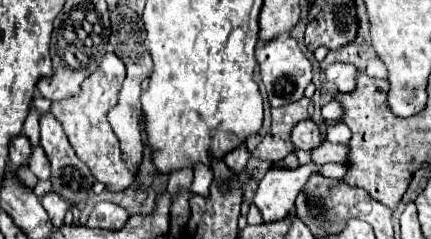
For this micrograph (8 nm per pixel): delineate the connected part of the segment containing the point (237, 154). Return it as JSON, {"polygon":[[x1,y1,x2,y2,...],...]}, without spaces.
{"polygon":[[245,147,235,149,233,153,229,153,229,157,225,157,225,165,227,165,235,175,247,173,247,163,249,163,249,151,247,151]]}

